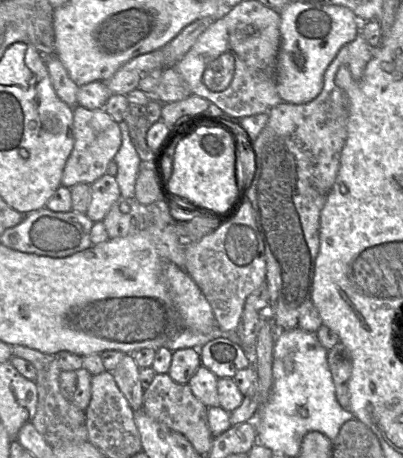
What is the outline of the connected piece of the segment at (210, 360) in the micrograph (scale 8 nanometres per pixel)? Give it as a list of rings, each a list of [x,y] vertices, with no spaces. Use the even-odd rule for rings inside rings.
[[[227,338],[214,339],[200,349],[201,365],[212,371],[217,378],[233,378],[242,369],[251,366],[242,347]]]

